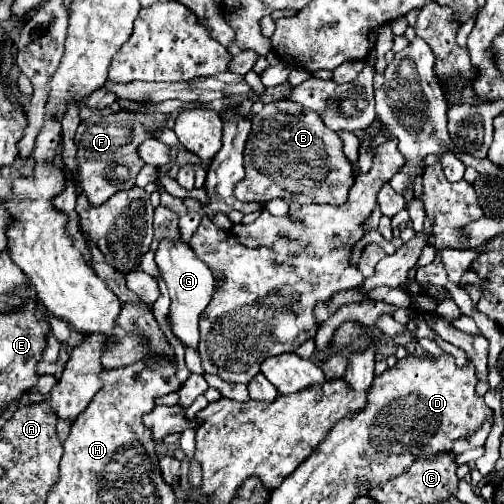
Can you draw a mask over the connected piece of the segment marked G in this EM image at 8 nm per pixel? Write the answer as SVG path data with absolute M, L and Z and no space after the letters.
M182 239L160 241L154 255L156 255L160 275L166 281L168 293L172 299L172 305L170 305L172 331L184 345L196 349L198 347L198 317L212 299L214 277L212 277L210 269L206 269L206 263L202 263L198 259L198 255L192 251L192 247Z

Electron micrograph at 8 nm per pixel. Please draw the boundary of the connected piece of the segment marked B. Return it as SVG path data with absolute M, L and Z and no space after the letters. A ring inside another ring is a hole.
M290 99L274 101L268 103L260 115L252 117L252 127L254 131L250 133L250 141L246 143L244 149L244 169L246 177L236 185L234 195L240 201L256 201L256 203L266 203L272 199L284 199L286 203L330 203L330 205L340 205L346 203L348 191L354 185L352 169L348 165L348 159L342 151L342 141L340 137L326 129L322 125L322 119L314 111L300 111L298 103Z

